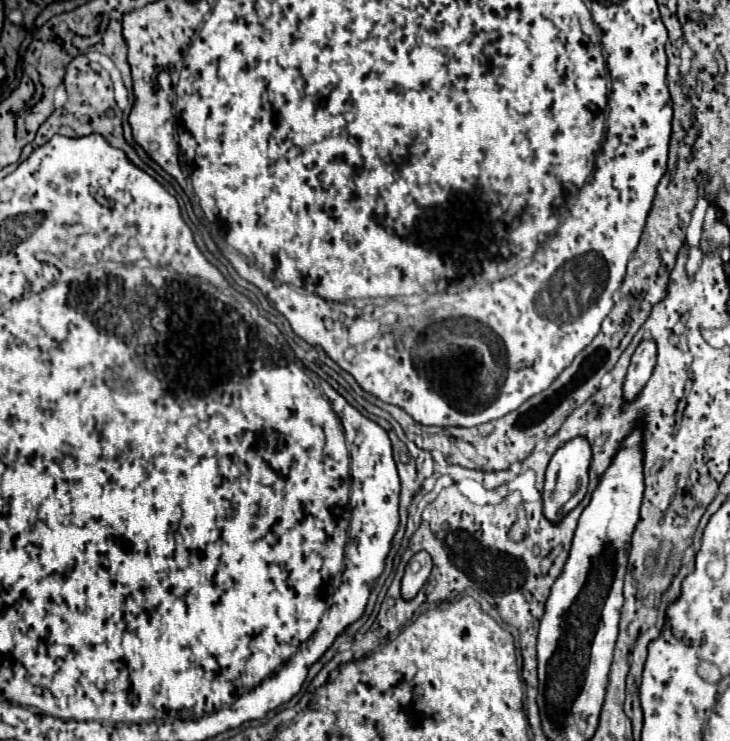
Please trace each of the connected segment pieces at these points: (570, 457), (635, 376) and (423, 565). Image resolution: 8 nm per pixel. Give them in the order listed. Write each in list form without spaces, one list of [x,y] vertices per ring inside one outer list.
[[[574,437],[570,441],[566,441],[550,459],[550,465],[546,469],[546,483],[544,483],[544,491],[542,491],[542,499],[544,499],[544,515],[550,521],[560,521],[562,517],[566,517],[586,495],[586,487],[588,487],[588,467],[592,461],[592,447],[584,437]]]
[[[644,339],[640,341],[640,345],[636,347],[630,367],[628,367],[628,375],[624,381],[624,397],[626,399],[634,399],[640,389],[646,385],[646,381],[652,375],[654,363],[656,363],[656,347],[654,347],[654,339]]]
[[[418,551],[406,565],[406,573],[402,577],[402,597],[412,599],[432,571],[432,559],[426,551]]]

